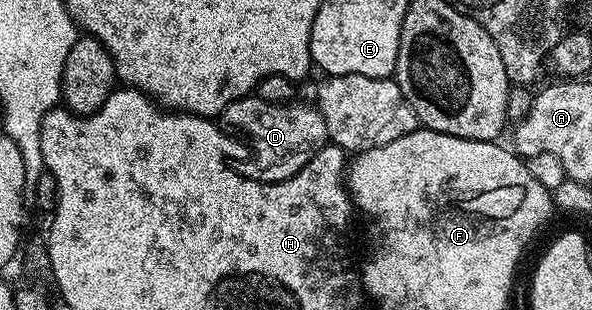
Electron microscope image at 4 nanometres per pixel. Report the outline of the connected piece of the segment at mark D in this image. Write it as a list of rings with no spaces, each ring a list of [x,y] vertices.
[[[256,96],[240,98],[227,104],[220,114],[219,130],[224,137],[226,134],[249,149],[253,158],[247,159],[239,170],[245,177],[258,178],[260,182],[282,182],[295,176],[329,142],[321,111],[313,104],[304,106],[300,100],[264,102]]]

